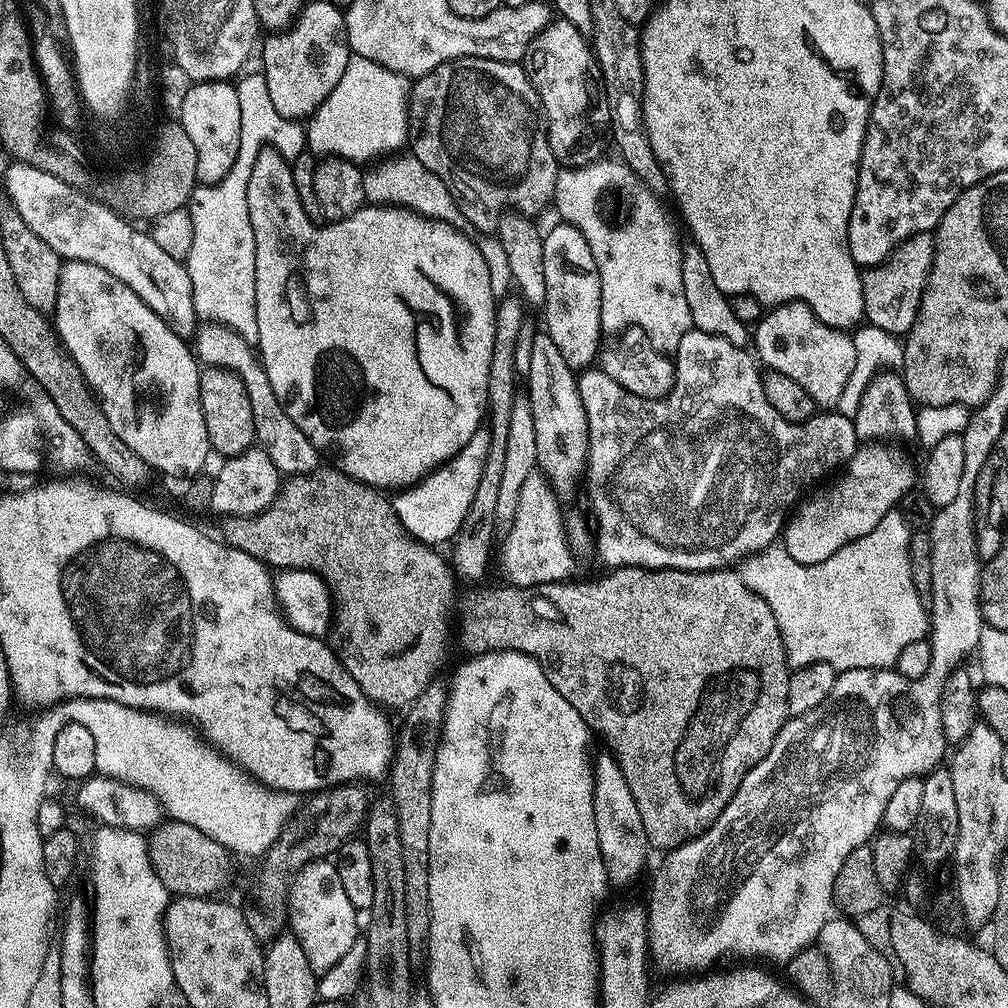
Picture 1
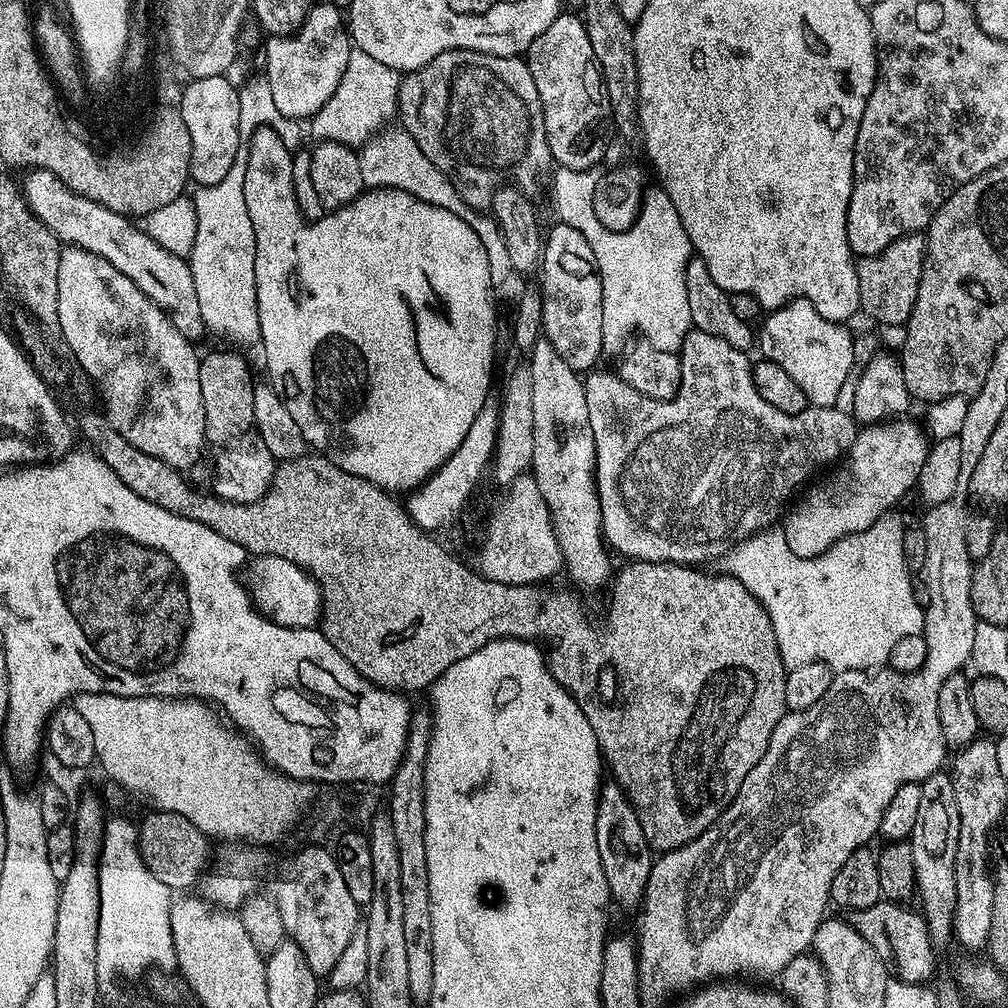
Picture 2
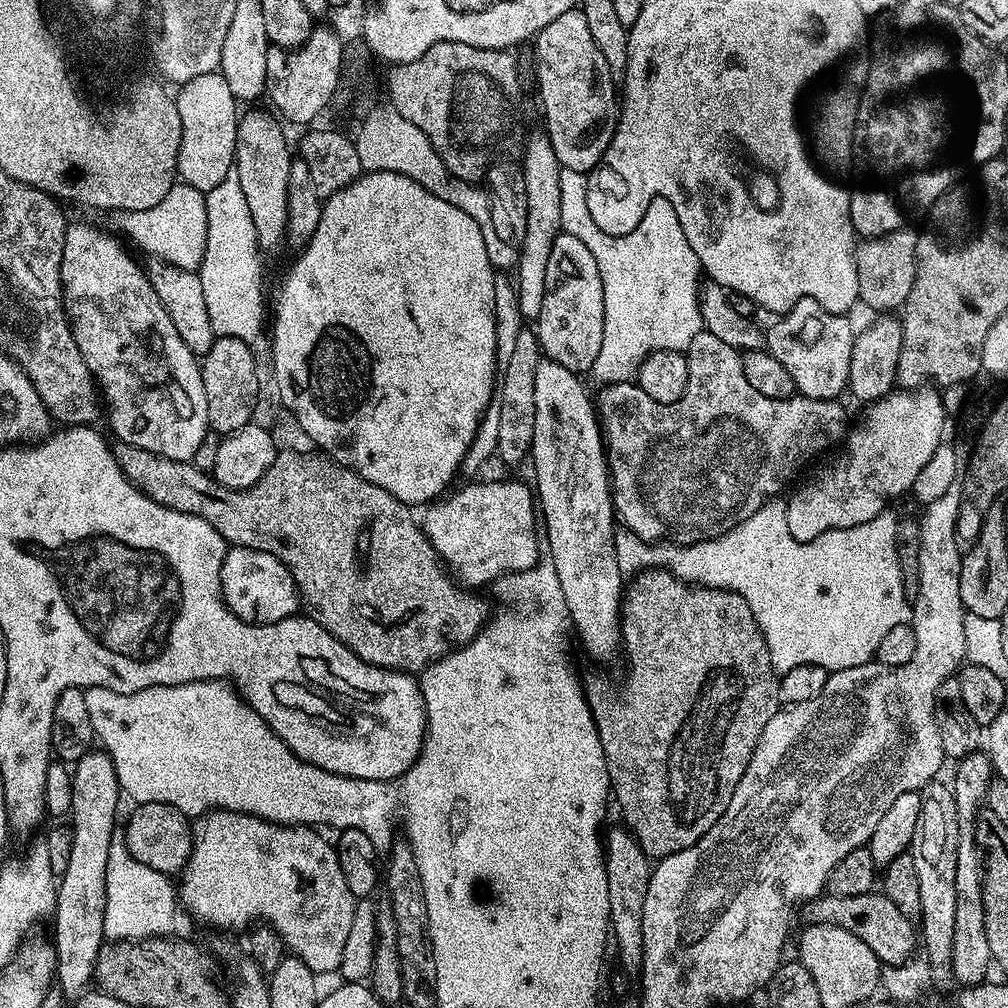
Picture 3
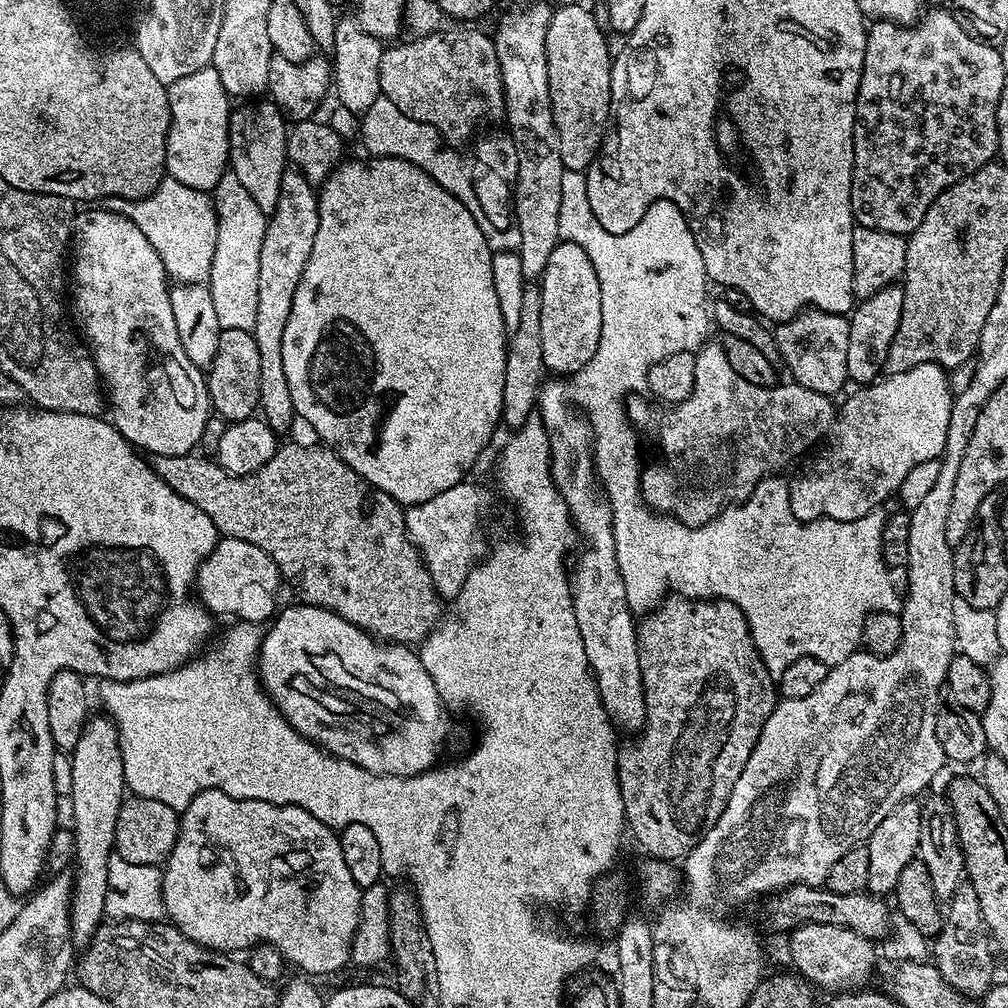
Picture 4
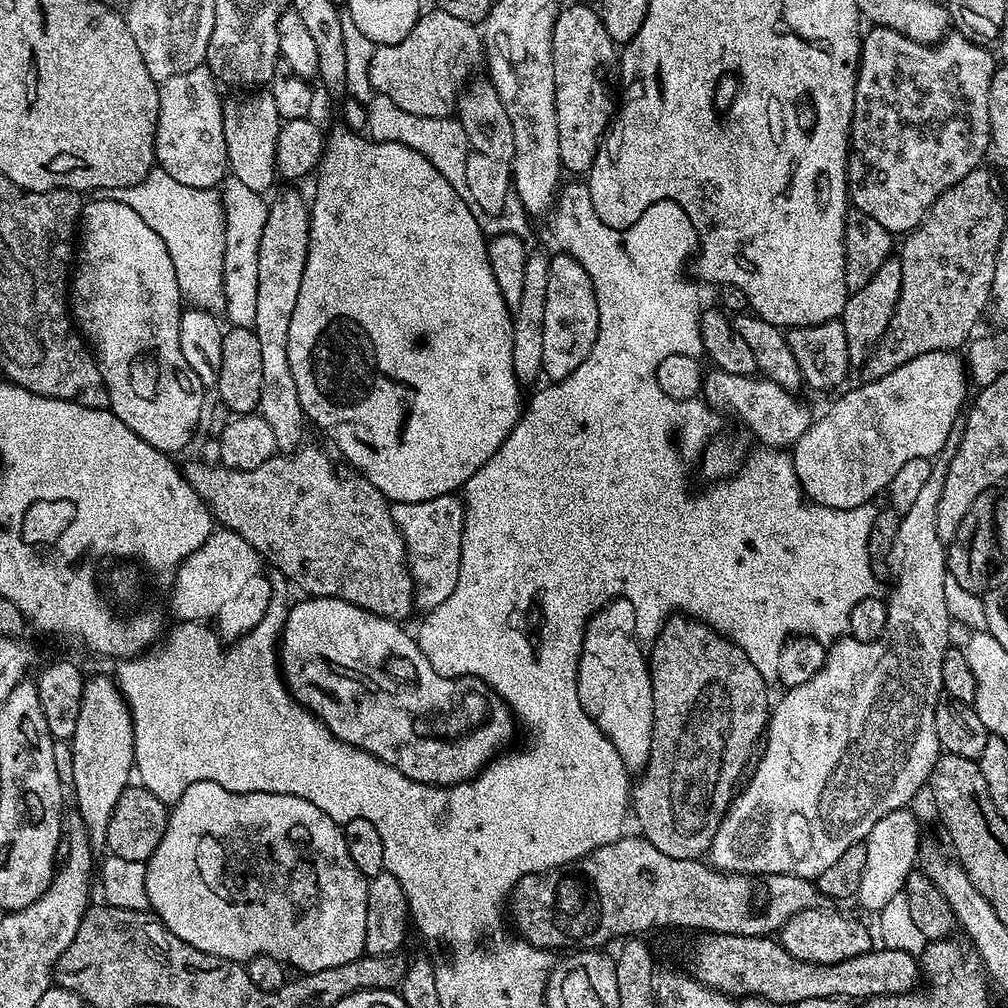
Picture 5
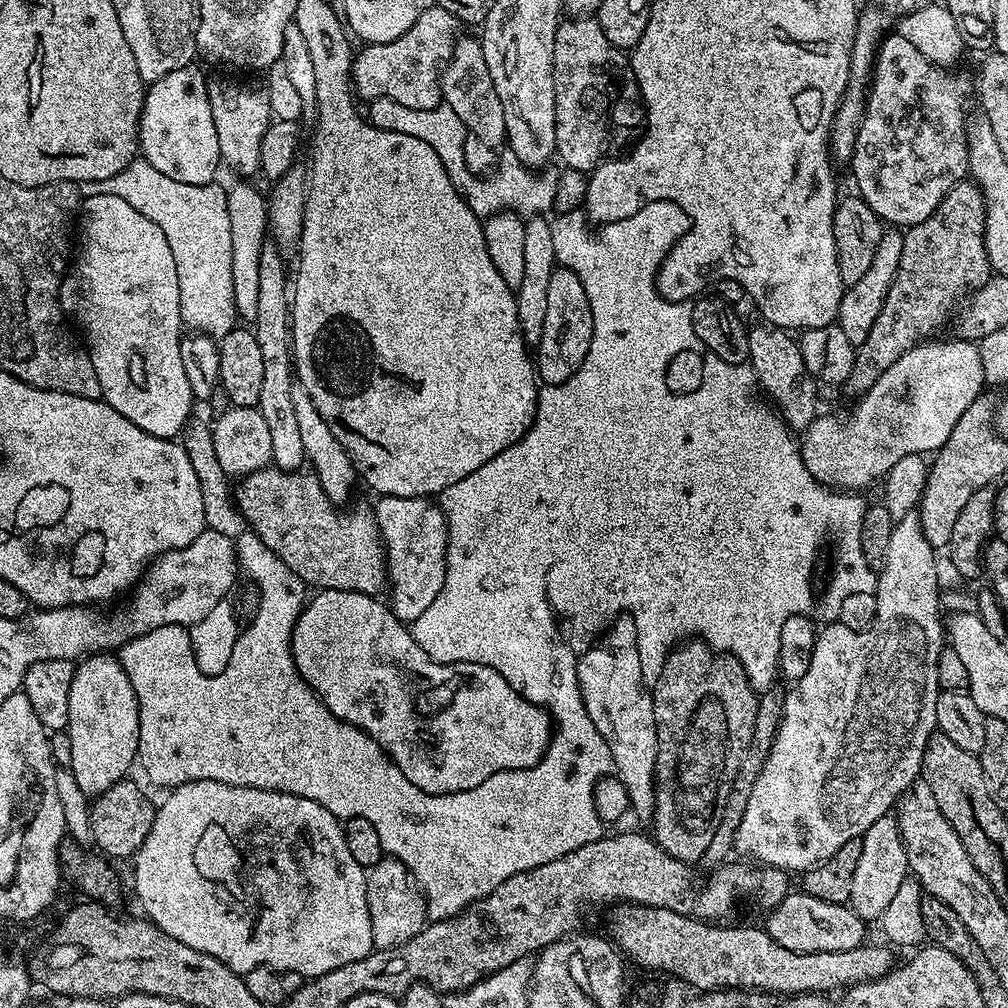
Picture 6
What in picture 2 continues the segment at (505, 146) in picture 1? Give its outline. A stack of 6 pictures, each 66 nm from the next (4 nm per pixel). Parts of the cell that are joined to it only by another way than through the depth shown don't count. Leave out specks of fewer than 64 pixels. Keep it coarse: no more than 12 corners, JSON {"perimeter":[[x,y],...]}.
{"perimeter":[[461,48],[398,120],[472,204],[553,163],[527,63]]}

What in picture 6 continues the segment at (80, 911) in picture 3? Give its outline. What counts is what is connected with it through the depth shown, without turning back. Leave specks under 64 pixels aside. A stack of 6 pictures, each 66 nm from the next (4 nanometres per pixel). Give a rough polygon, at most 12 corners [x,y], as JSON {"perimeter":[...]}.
{"perimeter":[[115,655],[75,665],[66,731],[89,798],[131,773],[140,711]]}

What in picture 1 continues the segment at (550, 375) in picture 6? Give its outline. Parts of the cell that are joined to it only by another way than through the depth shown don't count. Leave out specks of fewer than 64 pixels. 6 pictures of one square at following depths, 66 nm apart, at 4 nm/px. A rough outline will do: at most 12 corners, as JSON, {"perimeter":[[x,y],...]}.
{"perimeter":[[573,224],[543,233],[543,327],[573,370],[602,346],[602,282]]}

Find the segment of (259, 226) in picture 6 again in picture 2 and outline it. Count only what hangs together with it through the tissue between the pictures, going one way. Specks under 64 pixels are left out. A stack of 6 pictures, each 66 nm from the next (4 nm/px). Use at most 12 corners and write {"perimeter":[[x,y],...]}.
{"perimeter":[[246,155],[191,197],[204,327],[260,343]]}

